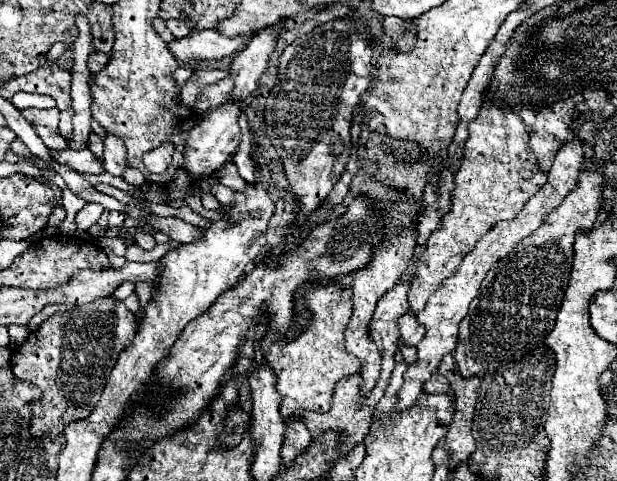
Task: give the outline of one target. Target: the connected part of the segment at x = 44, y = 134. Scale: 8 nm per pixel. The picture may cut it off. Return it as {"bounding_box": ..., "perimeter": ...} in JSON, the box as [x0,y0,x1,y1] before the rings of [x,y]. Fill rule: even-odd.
{"bounding_box":[35,127,67,149],"perimeter":[[[35,127],[35,131],[49,149],[65,149],[67,147],[67,141],[61,135],[57,135],[55,131],[49,131],[49,127]]]}

